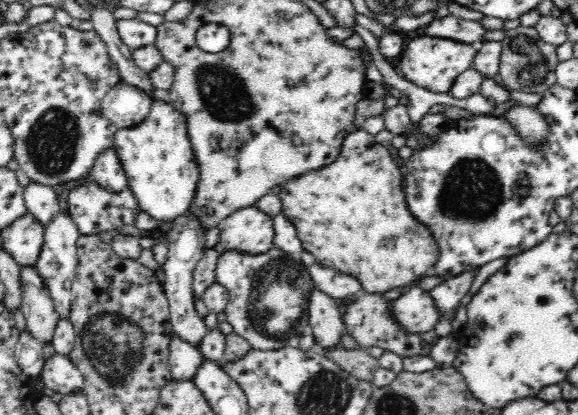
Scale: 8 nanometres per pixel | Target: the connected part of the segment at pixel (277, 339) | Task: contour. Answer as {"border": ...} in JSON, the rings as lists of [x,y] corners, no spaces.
{"border":[[[276,248],[262,255],[244,255],[237,251],[221,254],[216,265],[216,282],[228,288],[230,300],[225,311],[226,322],[232,325],[233,333],[246,340],[252,349],[261,351],[283,349],[295,343],[306,329],[306,314],[308,313],[308,296],[313,288],[309,268],[301,262],[301,251],[296,255],[288,255]]]}

